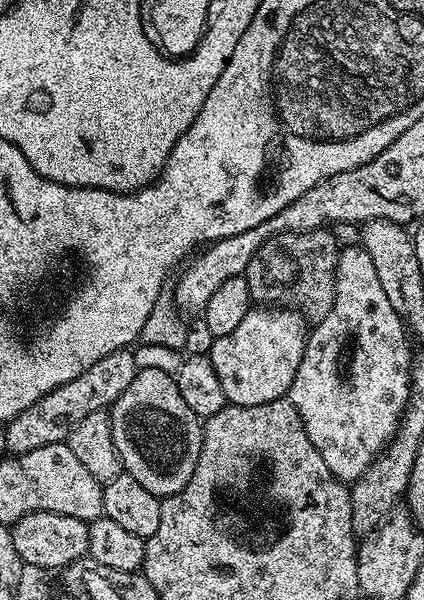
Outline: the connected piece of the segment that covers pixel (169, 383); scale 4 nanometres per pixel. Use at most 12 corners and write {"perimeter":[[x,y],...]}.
{"perimeter":[[137,370],[110,407],[123,473],[161,500],[190,484],[201,418],[173,375]]}

